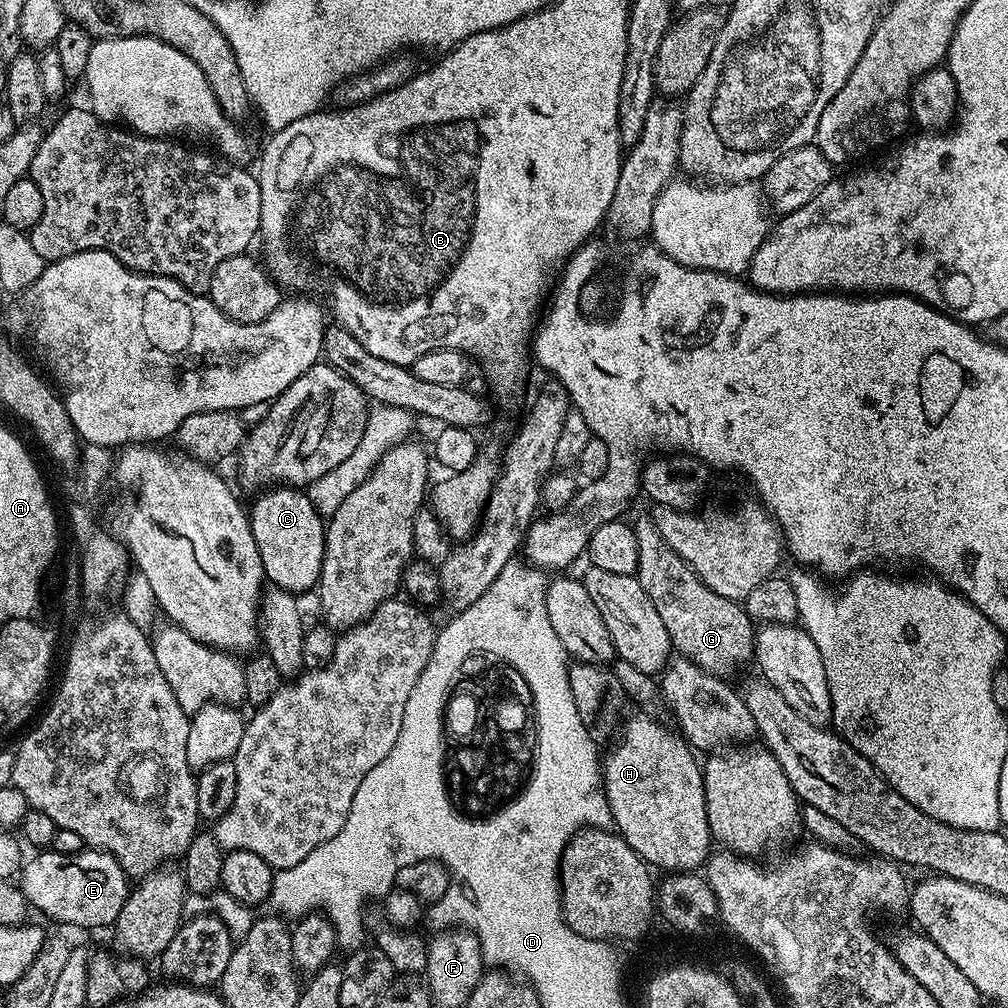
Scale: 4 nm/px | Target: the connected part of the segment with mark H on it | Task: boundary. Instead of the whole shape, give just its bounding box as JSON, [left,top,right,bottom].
[602,716,714,874]

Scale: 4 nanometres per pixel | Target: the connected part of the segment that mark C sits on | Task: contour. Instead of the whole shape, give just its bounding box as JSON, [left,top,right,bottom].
[248,486,325,594]

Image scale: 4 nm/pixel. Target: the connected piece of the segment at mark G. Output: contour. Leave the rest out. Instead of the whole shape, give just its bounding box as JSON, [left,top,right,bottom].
[632,514,757,678]

